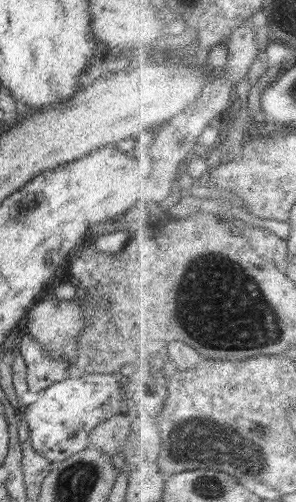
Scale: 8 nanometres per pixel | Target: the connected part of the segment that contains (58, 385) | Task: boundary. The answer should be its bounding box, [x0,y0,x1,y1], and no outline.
[23,372,129,462]

